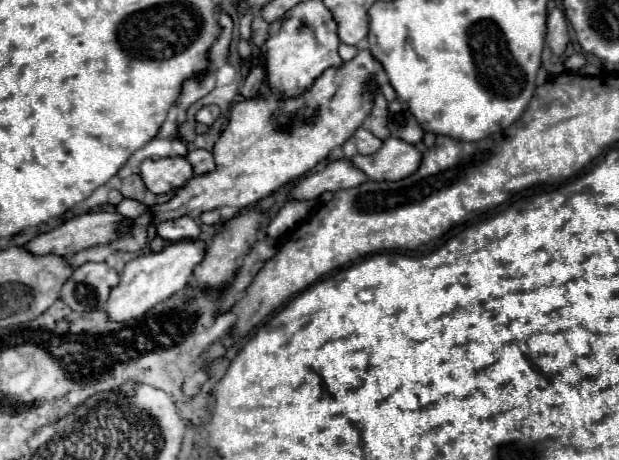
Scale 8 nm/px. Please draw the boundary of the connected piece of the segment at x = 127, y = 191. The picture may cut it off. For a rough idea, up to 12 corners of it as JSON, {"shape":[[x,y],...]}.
{"shape":[[138,174],[122,180],[124,198],[144,200],[146,186]]}

